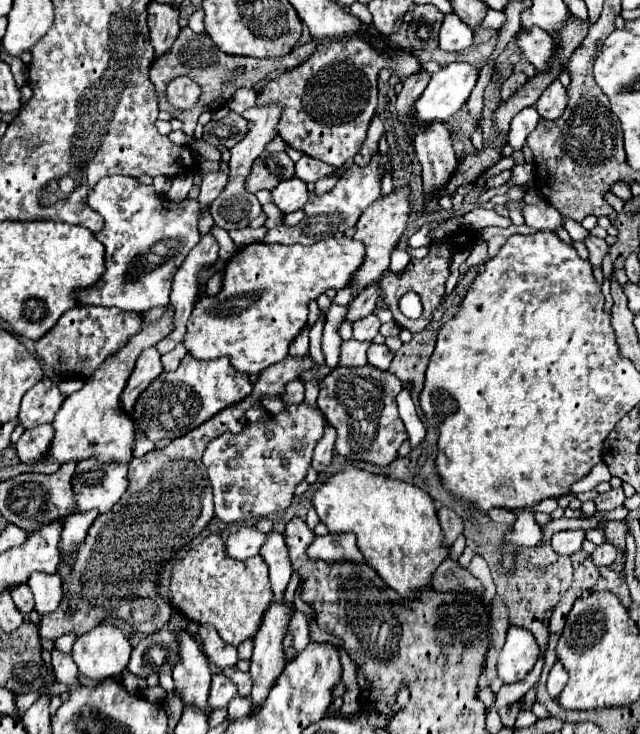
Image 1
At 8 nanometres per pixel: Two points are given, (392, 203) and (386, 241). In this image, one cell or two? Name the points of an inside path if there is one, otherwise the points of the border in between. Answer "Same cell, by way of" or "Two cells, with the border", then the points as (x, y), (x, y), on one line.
Same cell, by way of (383, 222)

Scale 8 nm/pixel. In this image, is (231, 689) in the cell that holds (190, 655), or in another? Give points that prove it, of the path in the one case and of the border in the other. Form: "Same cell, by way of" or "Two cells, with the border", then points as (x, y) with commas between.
Two cells, with the border (212, 675), (212, 682), (210, 685), (208, 699), (209, 706), (212, 708), (212, 710)

